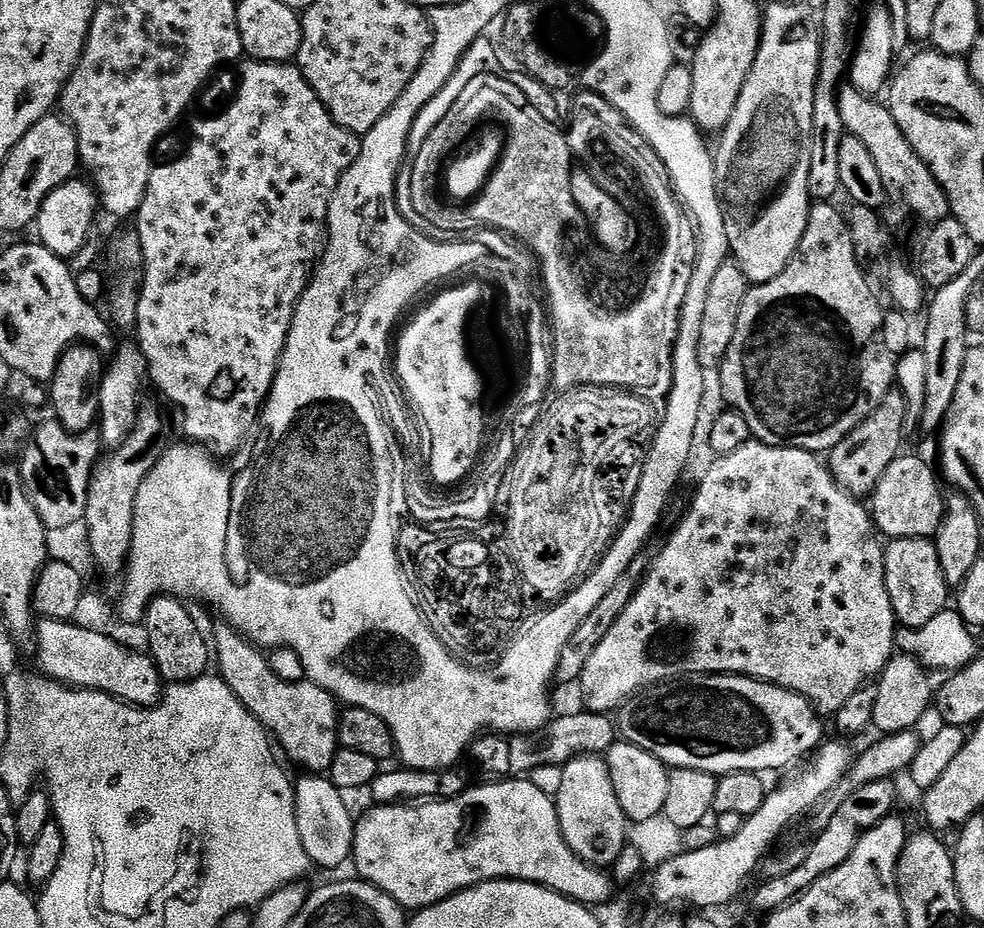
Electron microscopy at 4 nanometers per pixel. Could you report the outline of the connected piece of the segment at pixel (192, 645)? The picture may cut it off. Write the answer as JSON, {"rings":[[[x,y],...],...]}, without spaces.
{"rings":[[[156,596],[148,603],[142,627],[148,635],[147,655],[158,666],[160,676],[169,685],[190,683],[205,675],[210,668],[210,644],[204,641],[194,617],[188,613],[183,599],[175,596]]]}

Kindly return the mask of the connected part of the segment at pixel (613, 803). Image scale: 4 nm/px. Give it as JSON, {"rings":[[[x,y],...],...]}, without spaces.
{"rings":[[[574,756],[563,765],[562,786],[554,797],[564,841],[585,864],[604,870],[616,861],[629,843],[630,822],[618,806],[618,794],[610,782],[608,768],[598,756]]]}

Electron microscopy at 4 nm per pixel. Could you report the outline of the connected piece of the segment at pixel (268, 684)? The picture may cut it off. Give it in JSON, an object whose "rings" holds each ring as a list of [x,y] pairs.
{"rings":[[[220,622],[216,628],[214,664],[220,667],[218,676],[234,692],[242,706],[261,723],[281,753],[284,751],[298,767],[304,768],[300,770],[305,773],[327,773],[338,747],[340,712],[336,697],[307,679],[296,684],[282,682],[282,678],[270,670],[267,655],[227,622]]]}

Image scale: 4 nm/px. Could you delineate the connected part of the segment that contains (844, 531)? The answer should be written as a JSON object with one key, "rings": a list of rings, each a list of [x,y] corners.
{"rings":[[[758,440],[738,446],[725,456],[716,456],[713,464],[704,472],[696,497],[688,508],[688,513],[680,520],[680,525],[672,532],[672,537],[664,544],[664,549],[651,561],[648,573],[640,581],[640,588],[634,594],[630,606],[622,610],[618,622],[610,626],[606,638],[598,645],[598,650],[586,662],[578,681],[583,707],[590,712],[612,714],[641,690],[655,688],[658,684],[679,681],[681,678],[701,676],[751,676],[753,680],[764,680],[776,684],[801,696],[824,718],[835,717],[846,701],[869,682],[875,681],[880,671],[892,661],[897,651],[896,633],[898,621],[894,606],[890,606],[890,594],[886,594],[884,577],[884,549],[874,531],[872,518],[857,497],[840,488],[832,476],[827,463],[817,453],[797,448],[771,448]]]}

